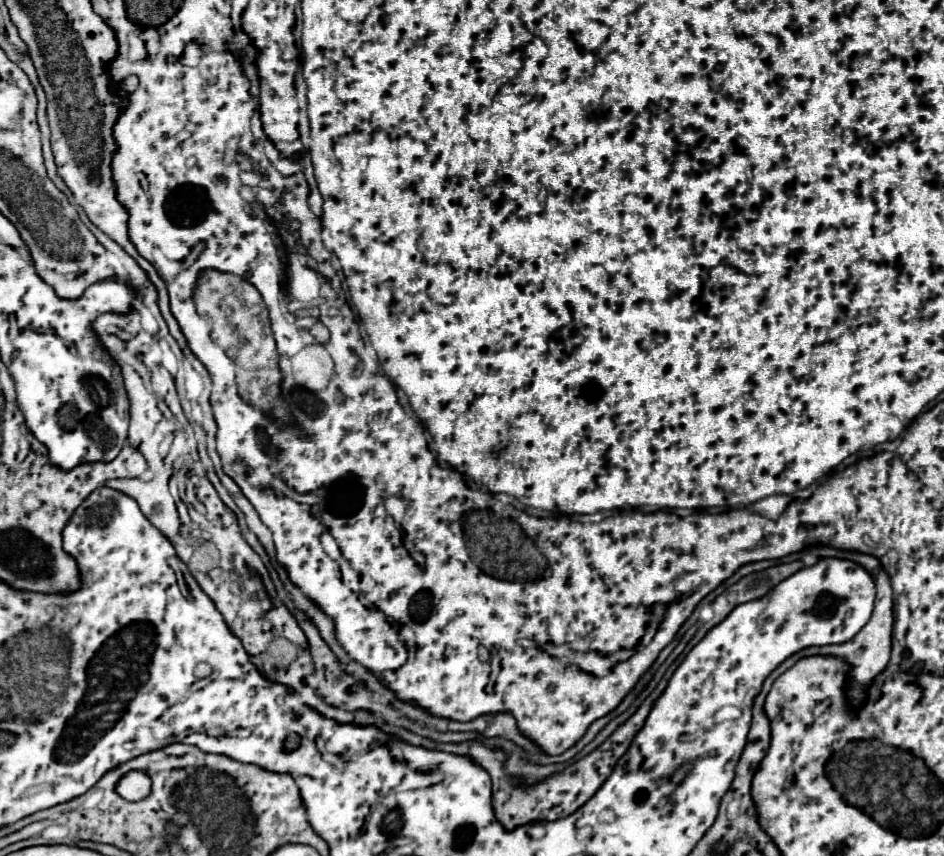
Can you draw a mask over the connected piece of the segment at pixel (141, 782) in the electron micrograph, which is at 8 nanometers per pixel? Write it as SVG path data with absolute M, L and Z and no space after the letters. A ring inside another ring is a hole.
M128 771L120 777L116 785L116 793L126 801L140 801L150 793L150 777L146 771Z

